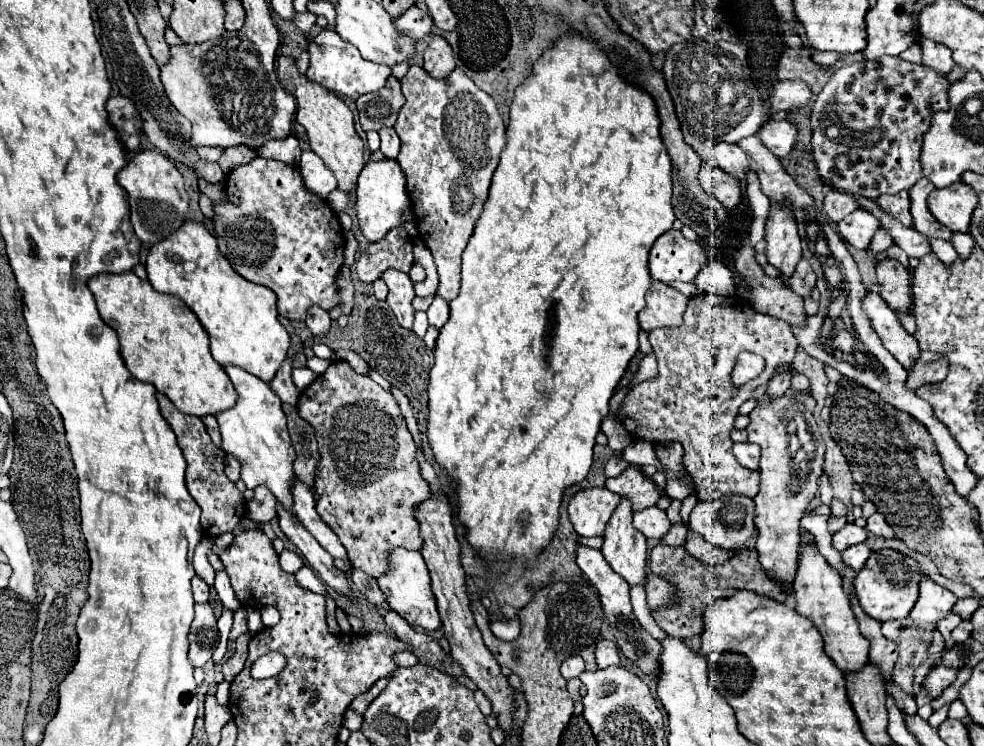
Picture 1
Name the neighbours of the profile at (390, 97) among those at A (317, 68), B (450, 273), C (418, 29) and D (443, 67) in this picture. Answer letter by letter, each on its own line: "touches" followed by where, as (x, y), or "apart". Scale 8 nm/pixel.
A: touches (376, 90)
B: touches (403, 103)
C: apart
D: apart

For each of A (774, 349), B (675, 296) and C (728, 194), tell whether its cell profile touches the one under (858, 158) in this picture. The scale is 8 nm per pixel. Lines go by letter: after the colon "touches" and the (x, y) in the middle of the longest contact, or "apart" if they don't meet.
A: apart
B: apart
C: apart

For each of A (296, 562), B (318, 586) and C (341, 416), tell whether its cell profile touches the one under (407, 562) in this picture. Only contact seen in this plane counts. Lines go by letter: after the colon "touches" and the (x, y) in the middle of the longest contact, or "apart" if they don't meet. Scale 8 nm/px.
A: apart
B: apart
C: touches (388, 554)

